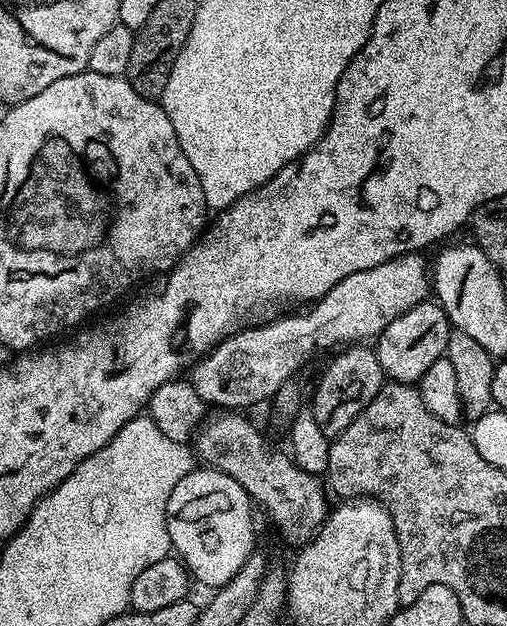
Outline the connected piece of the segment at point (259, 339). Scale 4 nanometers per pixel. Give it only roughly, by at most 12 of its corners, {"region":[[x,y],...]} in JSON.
{"region":[[419,253],[349,273],[304,315],[244,326],[189,376],[215,409],[272,400],[315,351],[428,302]]}

